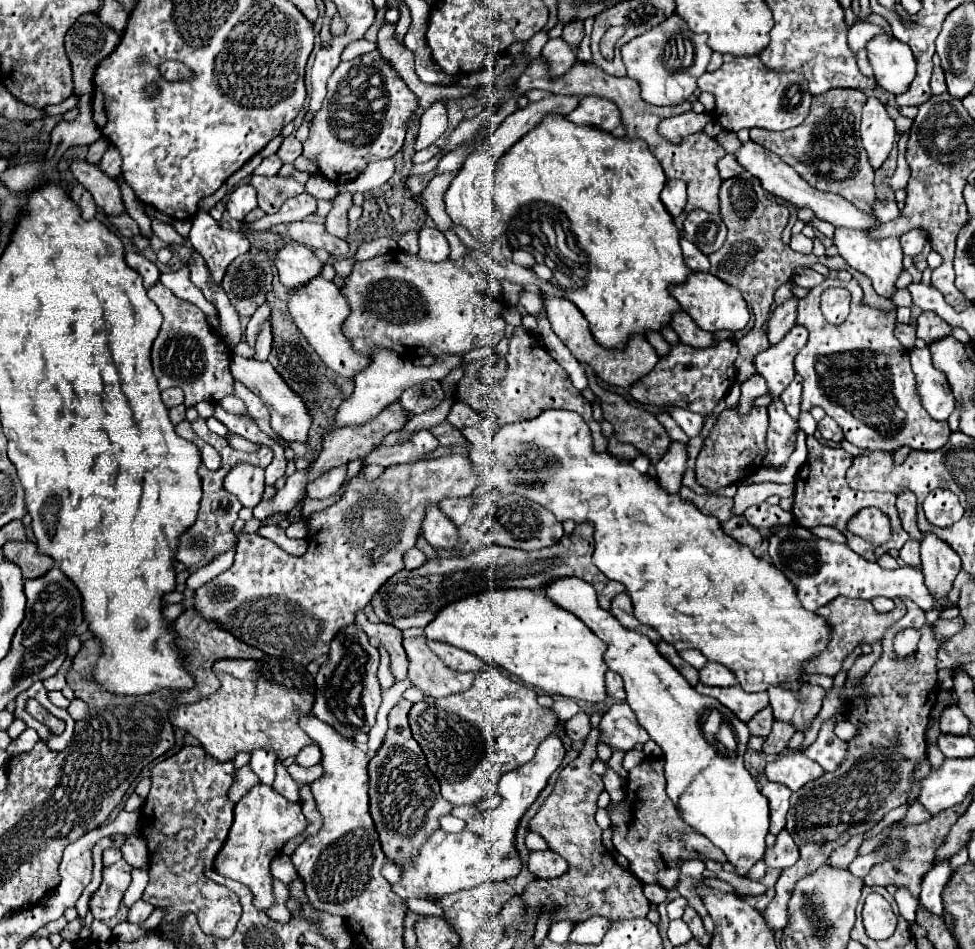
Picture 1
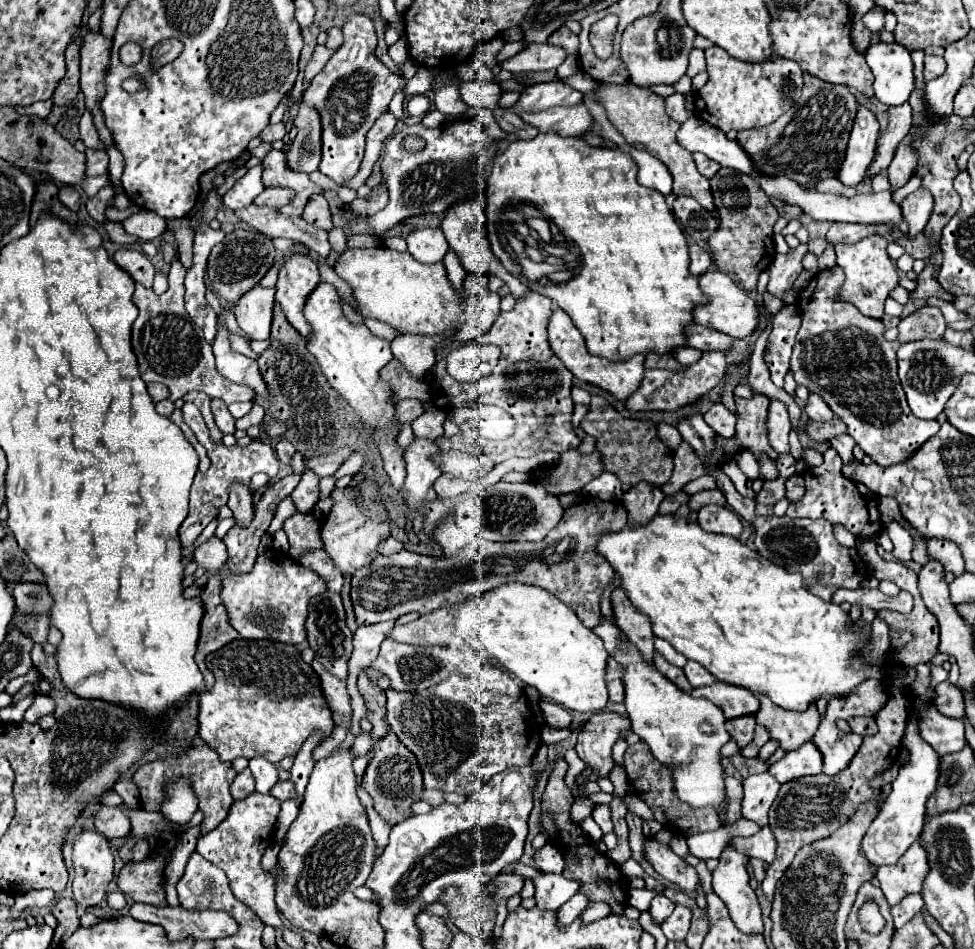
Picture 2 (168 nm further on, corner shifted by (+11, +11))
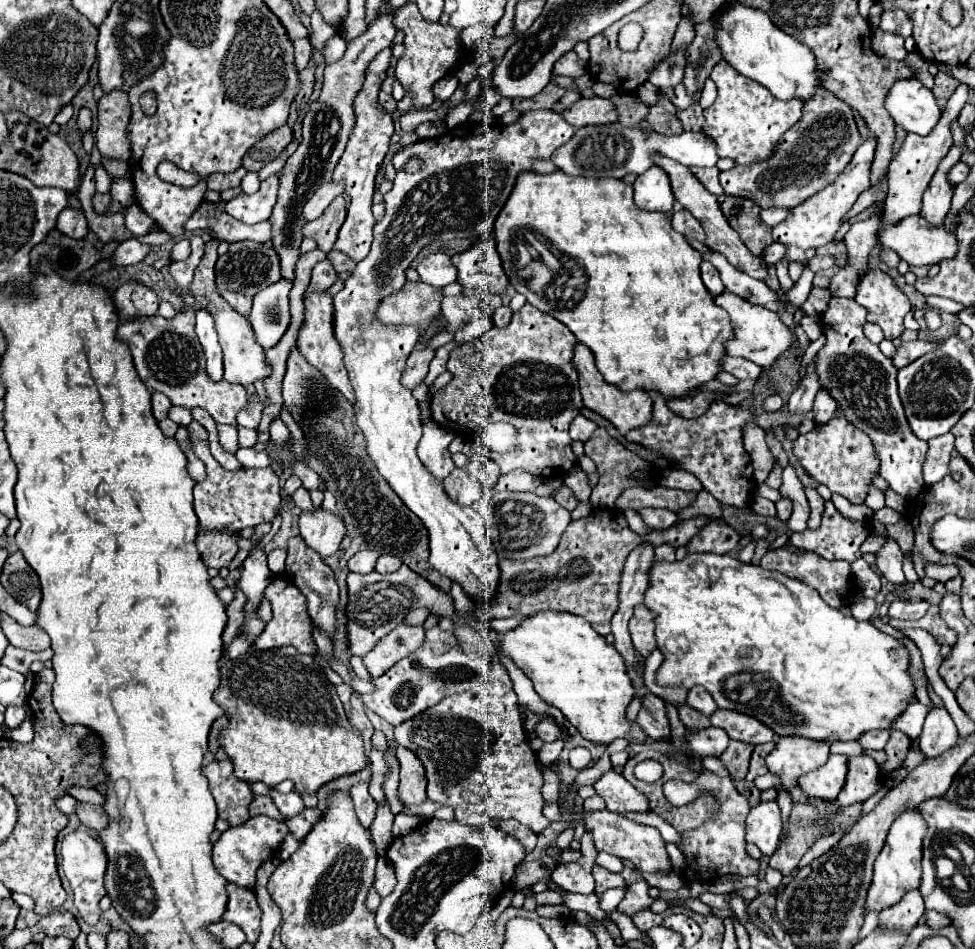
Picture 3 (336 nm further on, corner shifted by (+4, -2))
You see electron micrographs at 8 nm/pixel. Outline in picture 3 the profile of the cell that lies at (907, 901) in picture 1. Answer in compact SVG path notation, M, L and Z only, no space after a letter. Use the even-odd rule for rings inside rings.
M915 889L915 891L907 891L907 895L903 895L903 899L899 903L885 907L879 915L879 923L887 925L887 927L913 929L923 913L925 913L923 897Z

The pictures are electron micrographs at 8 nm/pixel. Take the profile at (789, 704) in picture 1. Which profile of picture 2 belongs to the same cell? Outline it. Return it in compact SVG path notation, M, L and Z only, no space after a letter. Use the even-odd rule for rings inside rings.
M760 698L760 704L756 722L762 724L770 732L770 738L786 752L798 750L804 742L810 742L818 730L820 714L816 706L806 712L788 712L772 704L770 698Z

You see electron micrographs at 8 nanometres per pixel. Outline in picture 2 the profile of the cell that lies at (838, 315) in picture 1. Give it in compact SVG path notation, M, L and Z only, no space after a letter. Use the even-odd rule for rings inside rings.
M866 236L856 244L840 244L836 248L836 264L844 270L846 282L842 288L842 298L848 298L864 316L882 318L884 302L890 292L898 286L898 272L886 254L886 240L882 236Z

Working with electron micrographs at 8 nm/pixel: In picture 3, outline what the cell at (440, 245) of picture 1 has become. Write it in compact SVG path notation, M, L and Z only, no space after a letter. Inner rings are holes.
M443 251L429 253L421 263L417 265L417 273L423 283L433 287L445 287L457 279L457 269L451 263L451 257Z

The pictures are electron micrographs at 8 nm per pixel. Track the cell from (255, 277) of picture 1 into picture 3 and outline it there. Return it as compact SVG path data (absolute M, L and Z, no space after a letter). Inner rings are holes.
M237 241L229 245L229 251L219 257L215 265L215 277L217 277L217 291L219 295L241 315L249 315L253 297L269 287L271 283L277 283L281 279L281 267L279 267L279 255L271 245L255 243L255 241Z

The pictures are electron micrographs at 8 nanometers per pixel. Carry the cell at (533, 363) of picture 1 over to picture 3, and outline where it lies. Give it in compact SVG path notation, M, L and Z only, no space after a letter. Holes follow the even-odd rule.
M525 303L513 313L505 329L491 327L483 337L455 347L449 353L447 371L453 379L433 399L433 421L451 431L471 431L473 415L485 421L507 421L519 429L519 451L509 455L491 453L501 473L525 469L531 475L563 477L577 463L571 451L569 425L583 407L577 371L573 367L575 335L555 317ZM469 347L473 355L469 357ZM489 363L489 367L487 367ZM479 365L473 375L471 367Z

